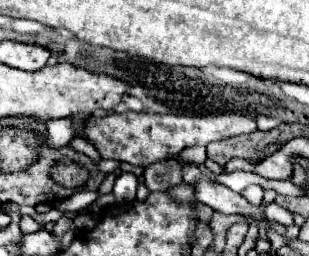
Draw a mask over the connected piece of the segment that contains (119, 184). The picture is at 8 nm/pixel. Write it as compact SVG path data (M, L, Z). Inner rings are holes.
M122 174L118 176L112 194L116 196L118 202L134 202L136 200L136 186L138 186L138 178L134 174Z

